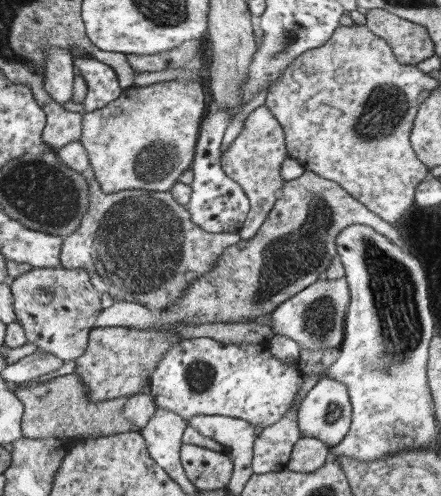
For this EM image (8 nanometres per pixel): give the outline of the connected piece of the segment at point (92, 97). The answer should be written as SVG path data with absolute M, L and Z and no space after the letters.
M74 58L73 65L78 68L80 76L87 84L87 91L83 100L84 113L101 109L122 92L112 68L102 64L99 60Z

